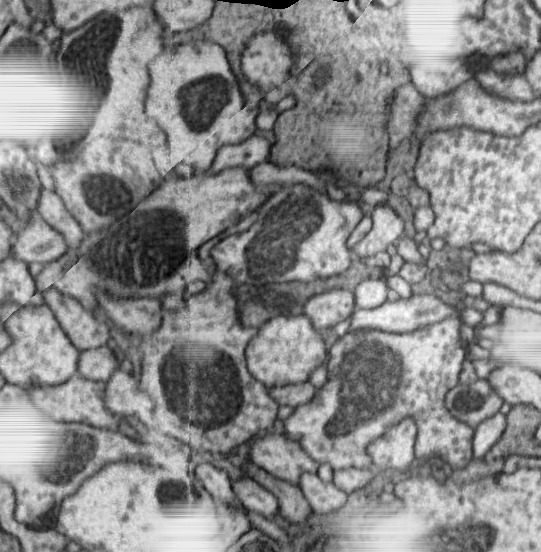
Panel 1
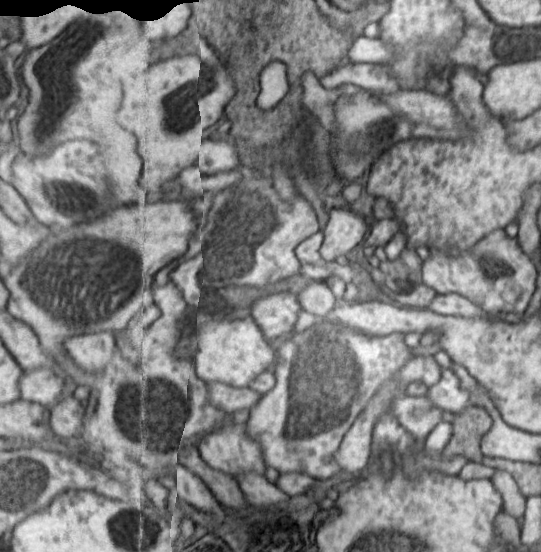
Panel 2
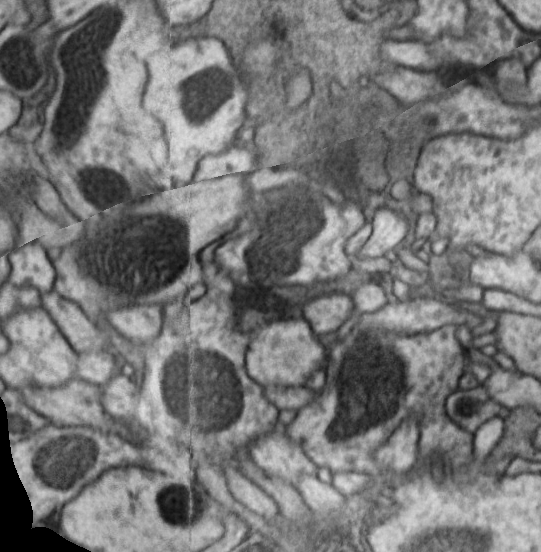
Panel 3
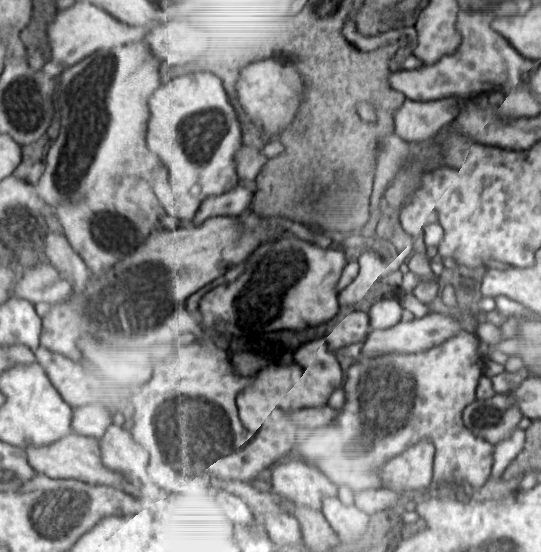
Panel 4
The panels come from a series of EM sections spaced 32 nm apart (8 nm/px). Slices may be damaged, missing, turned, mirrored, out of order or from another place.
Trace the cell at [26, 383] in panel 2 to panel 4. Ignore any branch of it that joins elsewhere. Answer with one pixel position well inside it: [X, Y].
[93, 421]

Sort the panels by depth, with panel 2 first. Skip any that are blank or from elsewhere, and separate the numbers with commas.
2, 3, 1, 4

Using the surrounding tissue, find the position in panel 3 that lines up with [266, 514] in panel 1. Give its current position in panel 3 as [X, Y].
[267, 519]

